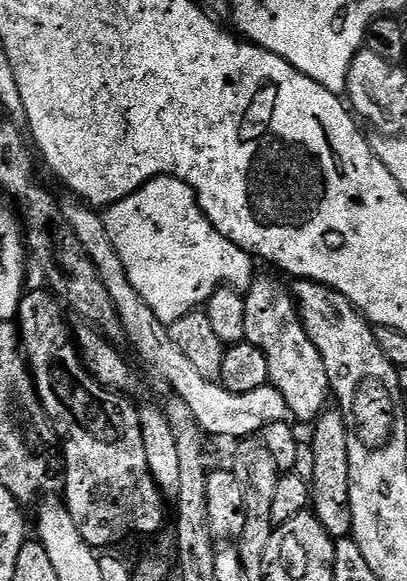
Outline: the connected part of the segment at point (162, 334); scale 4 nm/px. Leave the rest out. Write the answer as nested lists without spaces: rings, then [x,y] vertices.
[[[78,200],[70,201],[62,203],[63,215],[69,228],[73,228],[77,240],[81,240],[81,248],[85,248],[89,260],[93,260],[101,276],[101,284],[105,284],[105,289],[113,300],[113,308],[117,308],[117,316],[125,328],[126,345],[132,346],[136,356],[157,377],[164,378],[169,389],[181,400],[185,400],[185,404],[189,404],[189,409],[204,435],[211,437],[212,434],[215,438],[231,438],[230,440],[249,438],[258,435],[269,424],[285,422],[291,418],[289,404],[285,404],[277,388],[270,384],[257,388],[257,392],[234,394],[218,382],[207,382],[205,376],[201,376],[201,372],[197,372],[197,368],[175,347],[167,325],[157,320],[157,316],[153,316],[153,308],[149,308],[149,304],[141,300],[137,288],[129,284],[125,264],[121,264],[121,256],[117,256],[117,248],[113,248],[109,232],[105,232],[103,214]]]

